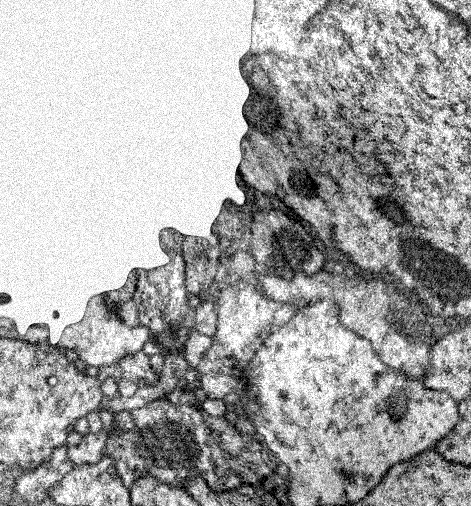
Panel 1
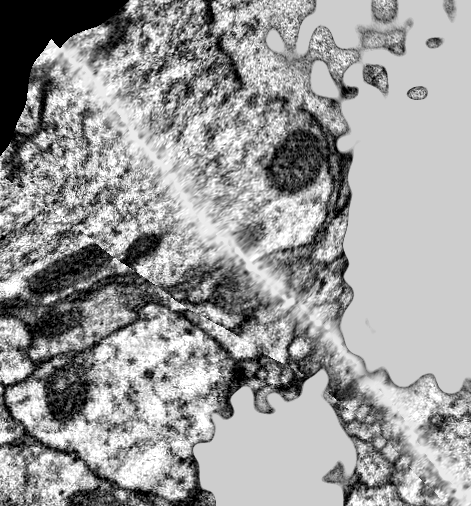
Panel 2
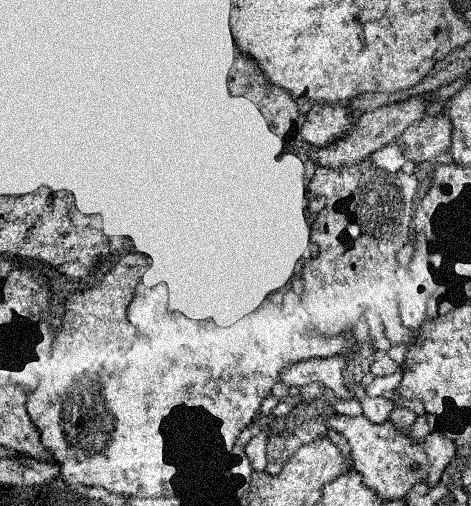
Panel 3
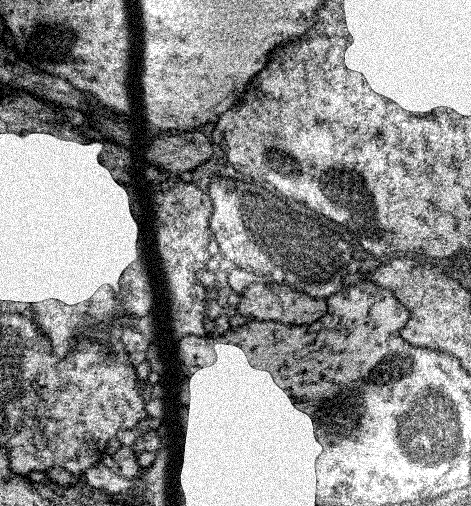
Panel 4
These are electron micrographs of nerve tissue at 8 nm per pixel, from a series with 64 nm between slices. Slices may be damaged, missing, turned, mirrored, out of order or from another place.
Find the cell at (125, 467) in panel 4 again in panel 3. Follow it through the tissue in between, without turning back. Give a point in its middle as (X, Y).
(421, 430)

